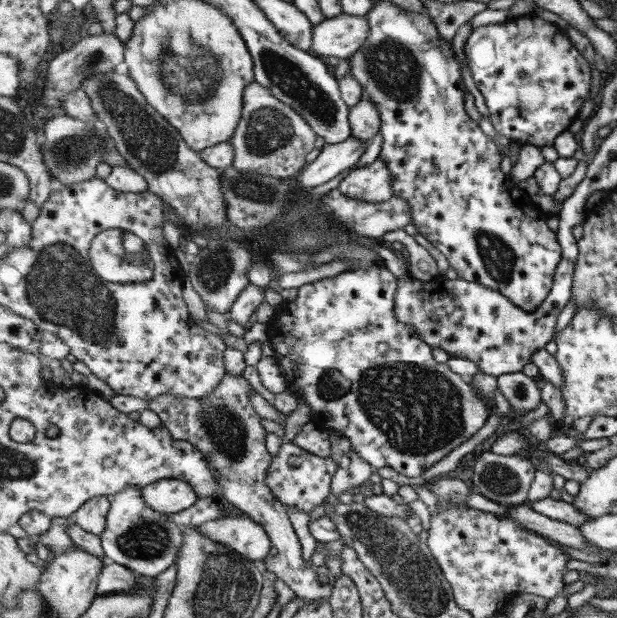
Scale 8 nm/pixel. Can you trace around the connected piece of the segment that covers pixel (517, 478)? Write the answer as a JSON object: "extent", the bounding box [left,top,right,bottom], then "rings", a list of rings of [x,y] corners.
{"extent":[472,451,538,506],"rings":[[[489,451],[475,459],[472,482],[480,495],[487,500],[503,506],[518,506],[528,503],[528,496],[538,470],[536,462],[528,457],[497,455]]]}

